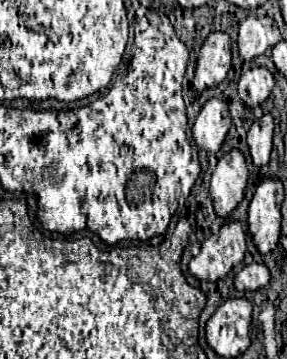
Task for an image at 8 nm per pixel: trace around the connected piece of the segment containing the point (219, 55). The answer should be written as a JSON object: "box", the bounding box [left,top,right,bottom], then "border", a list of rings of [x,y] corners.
{"box":[193,32,231,90],"border":[[[211,32],[201,46],[193,86],[205,90],[221,84],[231,70],[231,38],[225,32]]]}

